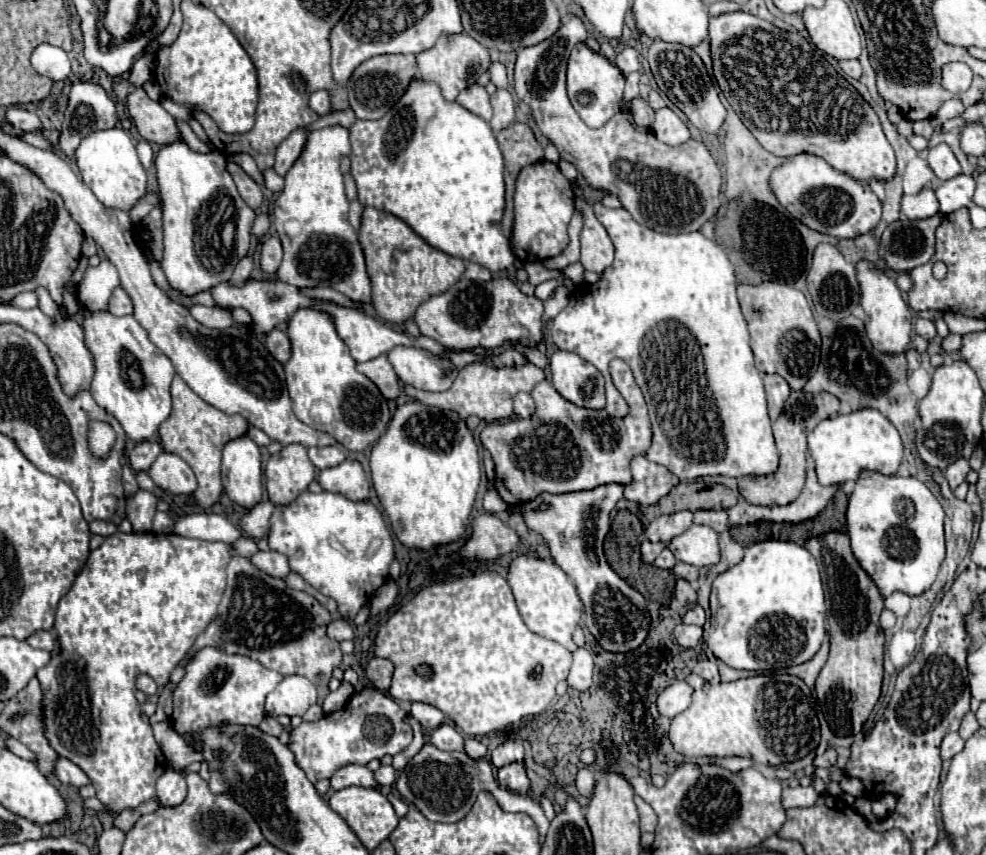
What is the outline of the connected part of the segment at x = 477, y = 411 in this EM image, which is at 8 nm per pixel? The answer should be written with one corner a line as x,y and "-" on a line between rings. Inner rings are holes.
474,363
474,365
464,367
464,369
458,373
458,377
456,377
456,381
452,383
452,387
450,387
448,391
444,391
444,393
418,391
418,389
414,389
412,385
404,385
404,393
406,393
408,397
412,397
412,399
424,403
424,405
432,405
432,407
438,407
438,409
450,409
450,411
456,411
462,419
466,419
466,417
470,417
470,415
476,415
476,417
480,417
480,419
492,423
492,421
500,421
500,419
512,417
512,413
514,413
514,409
512,409
512,399
514,399
514,395
517,395
518,393
530,393
530,397
532,397
532,389
534,389
540,381
544,381
544,377
546,377
544,371
538,369
538,367
532,365
532,363
528,363
528,365
522,367
522,369
510,369
510,367
494,369
494,367
488,367
488,365
482,365
482,363

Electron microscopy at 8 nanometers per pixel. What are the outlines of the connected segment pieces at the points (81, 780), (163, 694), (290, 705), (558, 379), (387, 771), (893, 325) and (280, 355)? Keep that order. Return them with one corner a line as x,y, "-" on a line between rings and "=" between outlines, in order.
58,759
56,763
56,777
64,783
64,785
74,785
74,787
82,787
82,785
88,785
90,779
86,779
86,773
74,765
70,759
=
166,685
164,691
160,691
160,697
158,697
158,711
150,717
150,723
156,723
156,721
168,721
170,719
170,695
174,691
174,685
=
288,675
266,697
266,711
272,717
278,715
302,717
314,703
316,703
316,687
302,675
=
556,351
550,357
550,373
554,389
570,403
584,409
604,409
602,373
570,351
=
388,765
388,767
380,767
378,771
374,771
374,779
378,781
378,785
392,785
394,783
394,769
=
858,263
858,281
862,289
862,307
866,311
866,335
876,351
898,355
904,353
910,345
910,333
912,333
912,311
904,303
900,289
896,287
894,279
890,279
884,271
876,269
872,263
=
280,329
270,331
266,335
266,347
274,355
274,359
278,359
280,363
286,363
290,359
290,339
284,331

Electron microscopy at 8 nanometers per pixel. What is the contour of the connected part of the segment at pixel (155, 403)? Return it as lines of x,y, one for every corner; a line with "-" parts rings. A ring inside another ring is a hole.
84,309
84,343
94,357
94,379
92,397
94,401
112,413
126,435
134,441
146,441
156,435
158,425
168,419
172,411
170,381
174,377
174,367
166,355
150,341
148,331
132,317
116,317
110,311
90,311

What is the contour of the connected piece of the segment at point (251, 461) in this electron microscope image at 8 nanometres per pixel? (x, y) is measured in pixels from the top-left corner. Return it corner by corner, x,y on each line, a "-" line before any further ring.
248,437
230,441
222,451
222,481
228,497
252,509
262,499
262,465
260,449

